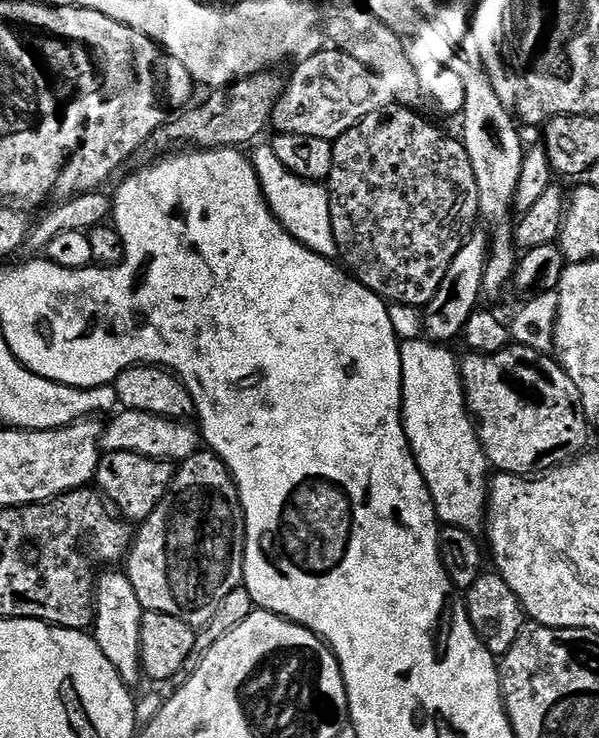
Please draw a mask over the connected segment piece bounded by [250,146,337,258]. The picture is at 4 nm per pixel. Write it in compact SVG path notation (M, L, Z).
M270 146L260 148L250 156L252 165L256 167L256 177L260 179L260 189L264 191L264 203L276 215L276 220L302 246L306 246L319 256L329 258L337 255L334 242L334 230L330 222L330 202L328 190L323 183L315 180L300 180L282 162L278 162L278 154Z

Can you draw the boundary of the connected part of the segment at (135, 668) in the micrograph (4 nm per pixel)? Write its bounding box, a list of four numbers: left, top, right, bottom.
[94,570,145,686]

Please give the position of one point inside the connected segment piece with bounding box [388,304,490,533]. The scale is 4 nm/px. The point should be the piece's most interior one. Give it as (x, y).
(440, 430)

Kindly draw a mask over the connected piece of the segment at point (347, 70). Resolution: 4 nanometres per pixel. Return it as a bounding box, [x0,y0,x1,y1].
[270,46,377,142]

